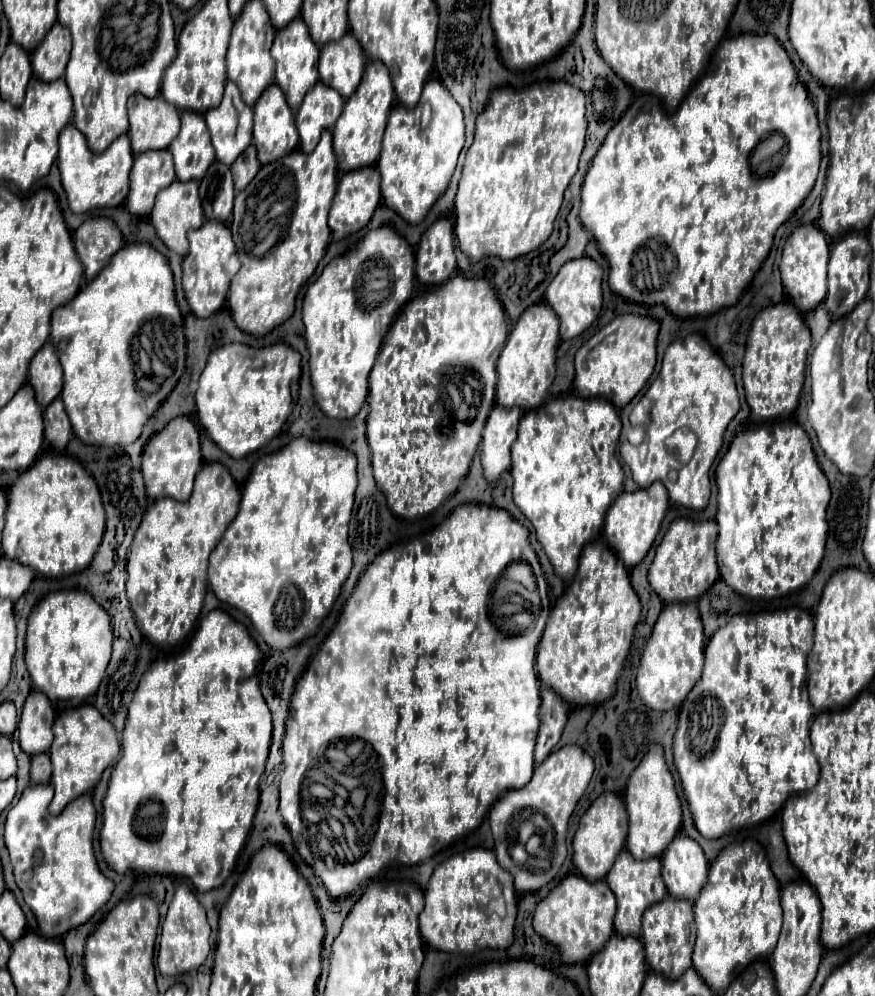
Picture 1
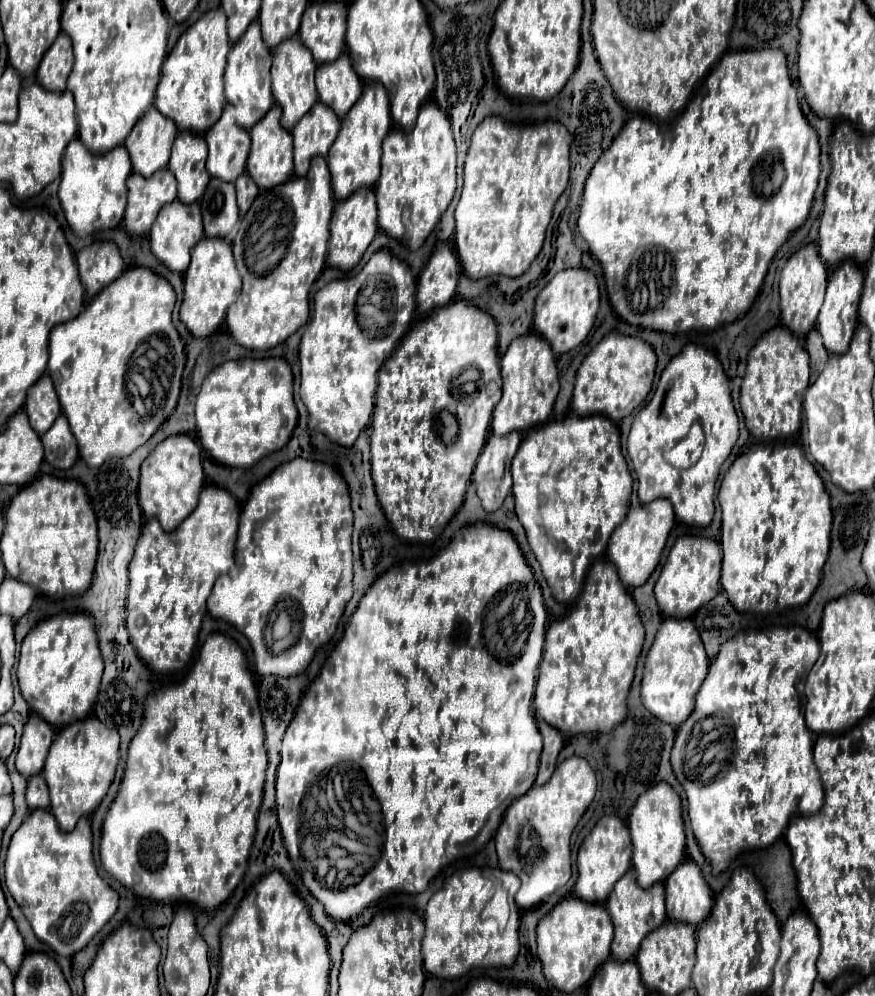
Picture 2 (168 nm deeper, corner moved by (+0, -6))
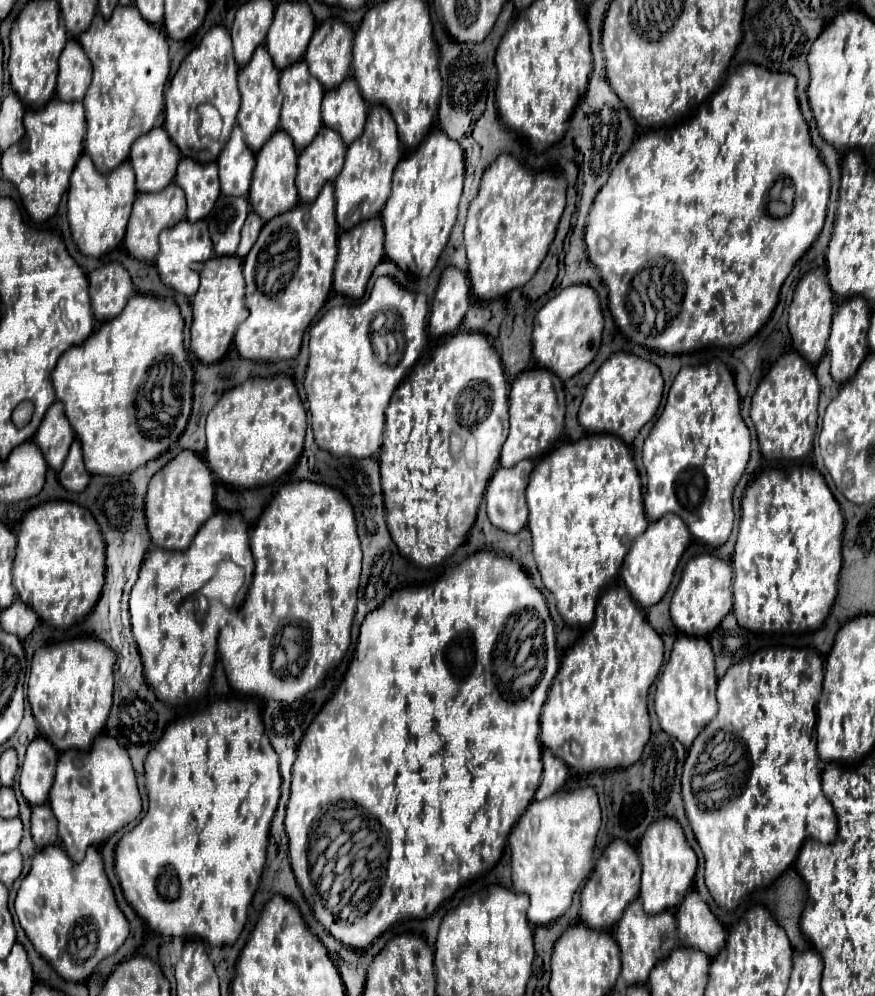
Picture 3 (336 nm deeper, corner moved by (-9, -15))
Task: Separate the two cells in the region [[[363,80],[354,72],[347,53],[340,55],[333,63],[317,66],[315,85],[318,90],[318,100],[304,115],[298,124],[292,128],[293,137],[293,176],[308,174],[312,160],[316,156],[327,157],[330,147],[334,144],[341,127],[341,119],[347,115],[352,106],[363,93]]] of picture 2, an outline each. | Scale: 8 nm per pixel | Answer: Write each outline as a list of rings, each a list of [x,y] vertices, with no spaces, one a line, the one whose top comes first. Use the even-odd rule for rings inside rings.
[[[347,53],[340,55],[333,63],[317,66],[315,85],[318,100],[330,107],[338,120],[344,118],[363,93],[363,80],[354,72]]]
[[[320,102],[304,115],[292,128],[293,176],[308,174],[312,160],[316,156],[327,157],[341,127],[336,113]]]

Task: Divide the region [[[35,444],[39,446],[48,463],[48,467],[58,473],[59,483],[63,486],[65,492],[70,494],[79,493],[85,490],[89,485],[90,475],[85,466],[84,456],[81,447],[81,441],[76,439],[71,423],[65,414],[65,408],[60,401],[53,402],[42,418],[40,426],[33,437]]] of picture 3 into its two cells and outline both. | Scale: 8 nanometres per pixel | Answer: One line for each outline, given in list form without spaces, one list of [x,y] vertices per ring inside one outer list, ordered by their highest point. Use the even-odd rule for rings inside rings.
[[[53,402],[33,437],[33,441],[45,455],[48,467],[56,472],[61,470],[74,440],[76,435],[67,419],[63,403]]]
[[[76,439],[69,447],[64,464],[58,472],[59,483],[63,486],[65,492],[70,494],[79,493],[85,490],[89,485],[90,475],[85,466],[84,456],[81,447],[81,441]]]

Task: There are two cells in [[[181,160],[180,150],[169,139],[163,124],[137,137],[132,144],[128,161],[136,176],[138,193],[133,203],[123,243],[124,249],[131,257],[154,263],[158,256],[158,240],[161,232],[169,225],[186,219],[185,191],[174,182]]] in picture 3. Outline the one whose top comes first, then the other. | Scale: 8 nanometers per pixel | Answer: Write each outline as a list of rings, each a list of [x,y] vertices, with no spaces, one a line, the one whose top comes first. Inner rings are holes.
[[[163,124],[137,137],[128,161],[136,176],[138,192],[161,192],[174,181],[181,160],[180,150],[169,139]]]
[[[174,181],[161,192],[138,192],[128,220],[123,247],[131,257],[154,263],[158,256],[158,240],[161,232],[169,225],[177,224],[184,219],[186,219],[185,191]]]

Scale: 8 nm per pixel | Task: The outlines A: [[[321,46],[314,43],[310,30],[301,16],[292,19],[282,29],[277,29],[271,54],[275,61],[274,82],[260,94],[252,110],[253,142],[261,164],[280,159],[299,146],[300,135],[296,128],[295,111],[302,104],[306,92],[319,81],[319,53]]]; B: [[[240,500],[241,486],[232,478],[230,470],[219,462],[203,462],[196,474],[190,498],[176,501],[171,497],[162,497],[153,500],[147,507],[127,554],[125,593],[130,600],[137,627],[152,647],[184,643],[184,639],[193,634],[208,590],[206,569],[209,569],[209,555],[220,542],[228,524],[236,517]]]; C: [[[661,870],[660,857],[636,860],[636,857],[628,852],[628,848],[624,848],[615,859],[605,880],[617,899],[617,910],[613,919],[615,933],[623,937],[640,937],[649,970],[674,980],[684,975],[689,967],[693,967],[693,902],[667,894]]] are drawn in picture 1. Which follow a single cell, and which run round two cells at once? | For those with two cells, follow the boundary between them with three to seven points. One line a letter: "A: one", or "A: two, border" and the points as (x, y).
A: two, border (274, 82), (283, 90), (285, 99), (294, 112)
B: one
C: two, border (666, 893), (661, 900), (651, 904), (642, 913), (640, 936)

